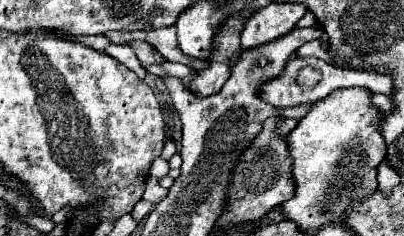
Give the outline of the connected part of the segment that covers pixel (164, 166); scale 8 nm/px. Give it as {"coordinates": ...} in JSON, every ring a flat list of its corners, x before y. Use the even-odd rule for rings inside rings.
{"coordinates":[[157,157,149,170,149,175,161,179,168,175,169,164,161,157]]}

